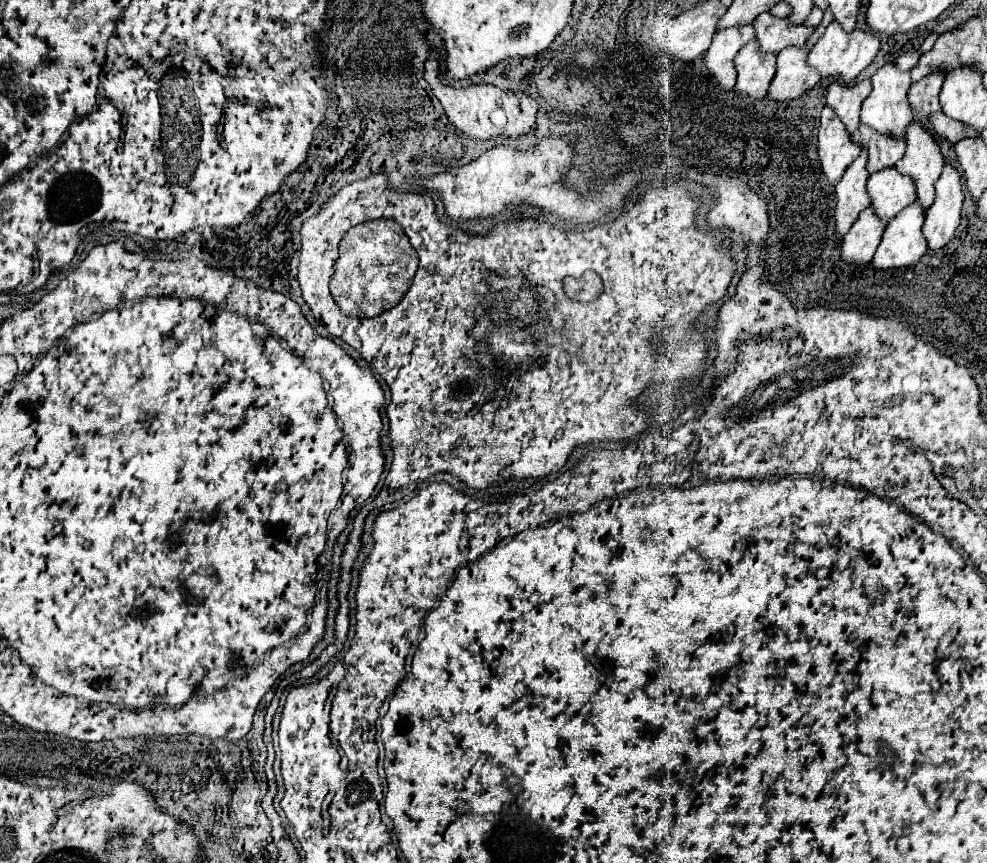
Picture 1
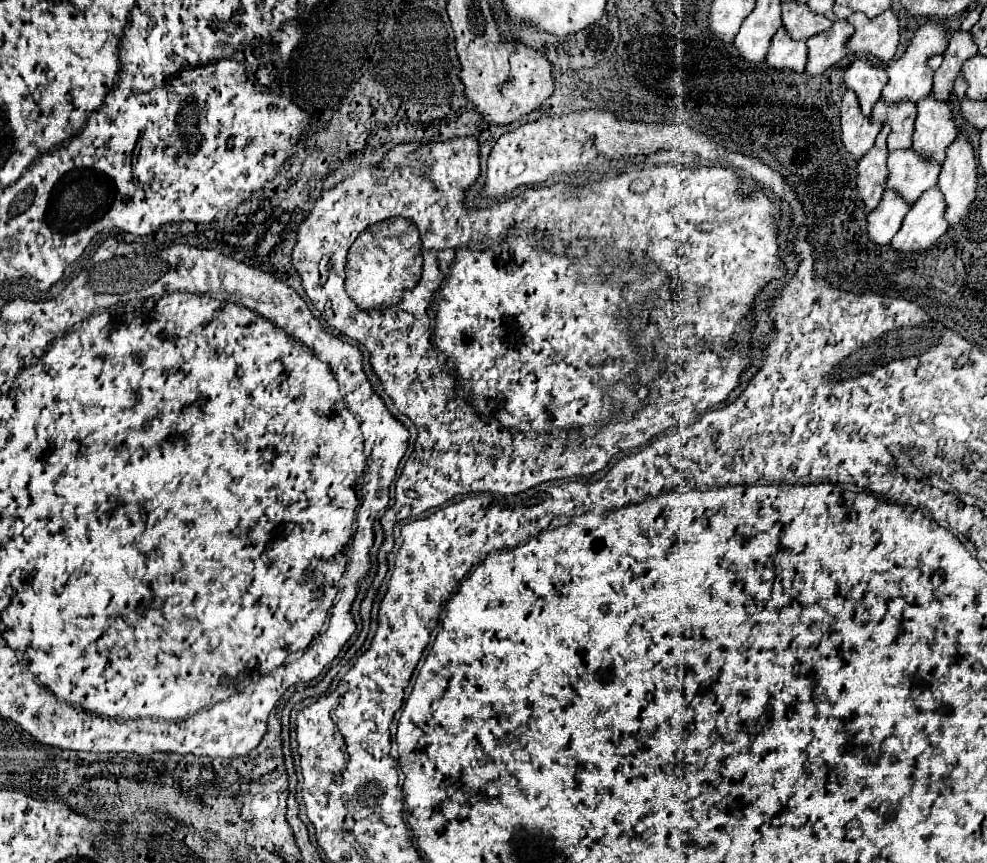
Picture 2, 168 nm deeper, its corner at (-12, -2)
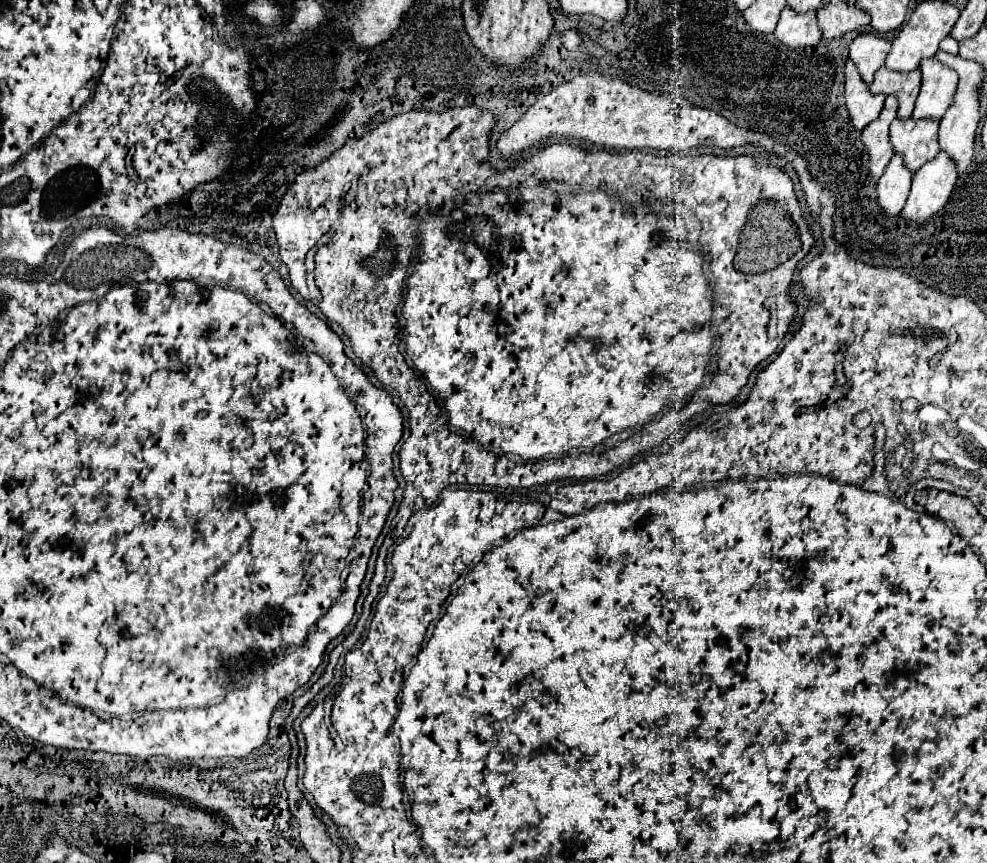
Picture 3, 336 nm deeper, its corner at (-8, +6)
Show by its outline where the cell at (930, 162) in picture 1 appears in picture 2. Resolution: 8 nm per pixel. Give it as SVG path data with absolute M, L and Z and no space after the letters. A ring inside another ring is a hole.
M934 95L918 101L914 151L920 157L942 165L946 161L946 147L954 143L956 135L958 131L948 101L936 101Z

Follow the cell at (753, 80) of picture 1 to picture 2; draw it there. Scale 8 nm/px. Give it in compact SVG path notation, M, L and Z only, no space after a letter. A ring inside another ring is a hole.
M780 27L772 37L770 51L766 53L766 67L784 73L788 71L802 73L804 65L806 65L806 43L792 41L788 33Z

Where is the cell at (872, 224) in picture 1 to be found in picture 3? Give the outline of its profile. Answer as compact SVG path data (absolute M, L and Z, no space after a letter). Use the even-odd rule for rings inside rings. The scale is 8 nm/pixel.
M894 153L890 163L884 169L884 175L878 179L878 205L886 215L898 215L908 199L912 183L912 171L902 165L902 155Z

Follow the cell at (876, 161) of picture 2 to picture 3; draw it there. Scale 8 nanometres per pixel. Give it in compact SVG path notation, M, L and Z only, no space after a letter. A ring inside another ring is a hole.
M888 95L878 119L874 119L874 123L866 125L861 134L862 142L870 157L870 172L876 182L882 177L884 167L888 165L890 157L894 155L894 149L890 147L888 127L894 121L896 111L898 111L898 99L894 99L894 95Z

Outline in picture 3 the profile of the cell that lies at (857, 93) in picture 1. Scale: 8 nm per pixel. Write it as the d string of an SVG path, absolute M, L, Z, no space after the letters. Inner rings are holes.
M860 33L850 43L850 59L856 63L866 85L872 85L874 73L884 65L886 55L890 53L890 41L882 35Z

